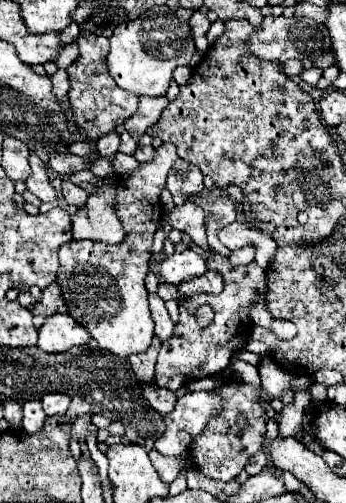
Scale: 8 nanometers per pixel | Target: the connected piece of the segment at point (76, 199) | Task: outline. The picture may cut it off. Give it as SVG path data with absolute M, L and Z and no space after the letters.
M62 181L62 195L64 195L64 199L66 199L68 205L72 205L72 207L82 205L82 189L76 187L74 183Z

